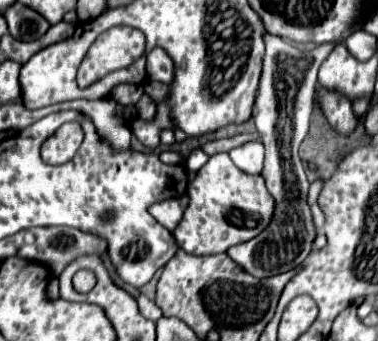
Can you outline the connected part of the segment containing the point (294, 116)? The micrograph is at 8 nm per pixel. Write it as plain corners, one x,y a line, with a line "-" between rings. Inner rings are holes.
265,33
263,37
267,53
263,61
259,93
255,99
255,125
261,133
261,143
265,145
265,167
261,175
267,179
267,189
277,201
277,213
267,231
263,231
259,237
247,243
233,245
225,251
235,263
239,263
247,273
257,279
273,277
295,269
313,249
315,227
311,219
311,209
307,205
309,181
299,159
299,145
309,131
319,65
333,49
333,45
319,45
311,51
301,51
271,33

